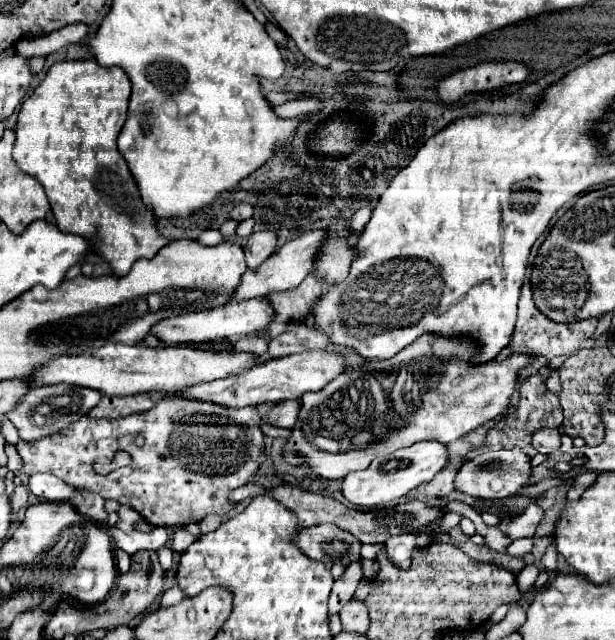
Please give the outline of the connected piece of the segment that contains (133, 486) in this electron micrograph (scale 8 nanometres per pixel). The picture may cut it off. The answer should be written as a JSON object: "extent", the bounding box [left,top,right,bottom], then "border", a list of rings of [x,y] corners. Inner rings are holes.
{"extent":[16,395,264,527],"border":[[[168,395],[158,399],[156,405],[146,413],[126,415],[120,419],[94,419],[90,415],[82,415],[76,423],[58,431],[56,435],[48,435],[44,439],[36,439],[32,443],[18,441],[16,449],[24,461],[22,473],[52,473],[64,479],[68,485],[82,487],[86,491],[98,493],[104,499],[116,499],[120,505],[128,505],[136,509],[150,525],[154,527],[184,527],[190,523],[200,523],[206,515],[228,517],[230,511],[236,509],[228,497],[234,489],[246,485],[258,469],[264,465],[264,433],[260,429],[260,415],[256,407],[232,409],[232,407],[216,407],[216,403],[196,403],[194,399],[180,399],[180,395]],[[202,411],[220,411],[220,413],[236,413],[236,425],[220,425],[212,423],[210,415]],[[122,449],[132,455],[132,465],[116,469],[108,477],[100,477],[94,471],[94,465],[104,465],[114,459],[114,453]]]}

